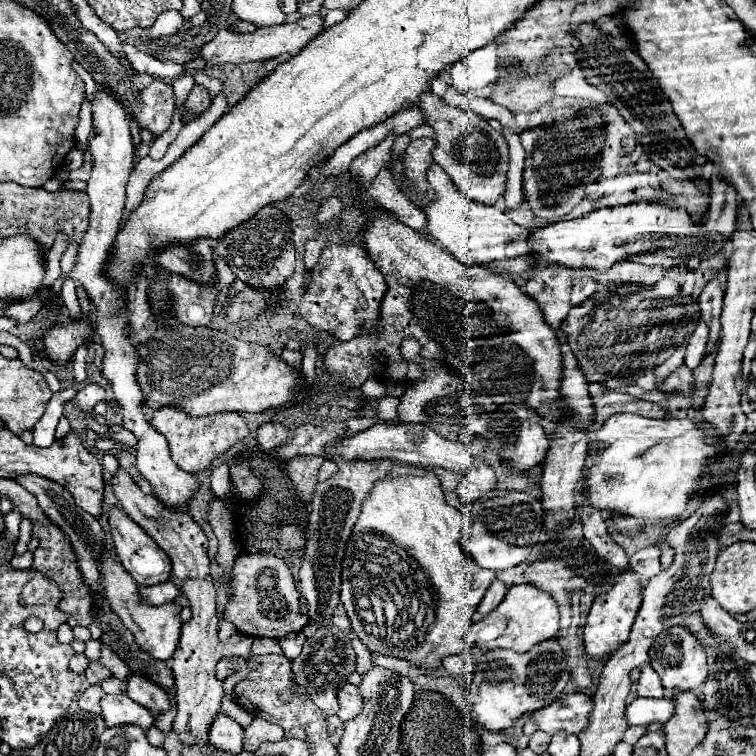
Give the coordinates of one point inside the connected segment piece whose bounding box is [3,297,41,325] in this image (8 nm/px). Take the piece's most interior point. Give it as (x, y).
(20, 312)

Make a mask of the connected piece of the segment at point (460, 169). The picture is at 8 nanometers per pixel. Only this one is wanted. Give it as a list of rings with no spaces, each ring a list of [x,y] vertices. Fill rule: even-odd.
[[[427,91],[419,97],[419,111],[425,115],[425,123],[431,125],[435,131],[435,163],[445,169],[445,173],[465,197],[485,205],[493,205],[503,195],[507,181],[505,175],[509,169],[509,149],[505,137],[495,131],[483,117],[459,107],[445,105],[445,101],[433,91]]]

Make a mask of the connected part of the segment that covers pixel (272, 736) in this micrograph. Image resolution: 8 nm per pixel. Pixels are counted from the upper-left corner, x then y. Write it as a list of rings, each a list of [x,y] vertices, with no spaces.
[[[255,717],[249,727],[245,727],[245,737],[243,737],[243,749],[245,751],[255,751],[263,741],[279,741],[283,739],[283,729],[277,725],[271,725],[269,721],[263,721],[261,717]]]

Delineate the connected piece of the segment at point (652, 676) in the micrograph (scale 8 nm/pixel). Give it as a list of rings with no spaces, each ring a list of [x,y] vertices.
[[[641,665],[641,677],[637,681],[637,693],[639,697],[655,697],[661,699],[665,697],[665,689],[659,681],[659,675],[653,671],[651,665]]]

